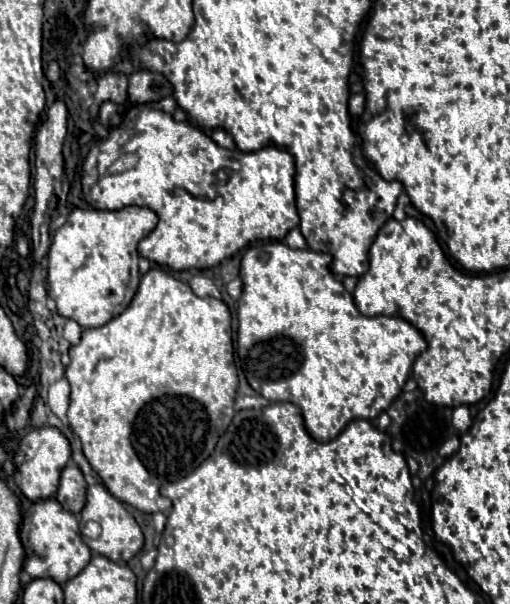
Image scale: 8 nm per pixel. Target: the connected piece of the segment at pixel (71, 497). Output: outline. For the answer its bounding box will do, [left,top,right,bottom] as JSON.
[58,466,88,514]

